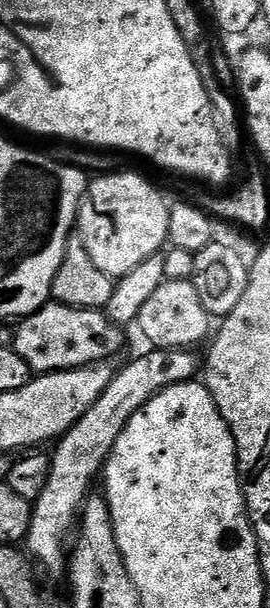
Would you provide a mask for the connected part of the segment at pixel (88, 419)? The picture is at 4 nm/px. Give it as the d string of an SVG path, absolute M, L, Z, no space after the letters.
M148 349L148 354L132 360L128 366L119 366L109 388L97 396L97 404L73 424L54 443L55 454L50 455L51 467L49 480L45 480L45 492L34 502L31 508L31 523L27 533L25 549L40 567L43 566L53 577L64 577L69 566L69 539L77 526L77 519L89 497L91 481L100 477L101 471L111 456L117 436L125 432L127 422L134 418L146 402L151 402L155 394L160 394L170 386L181 386L192 381L200 373L201 358L194 349L160 350Z

